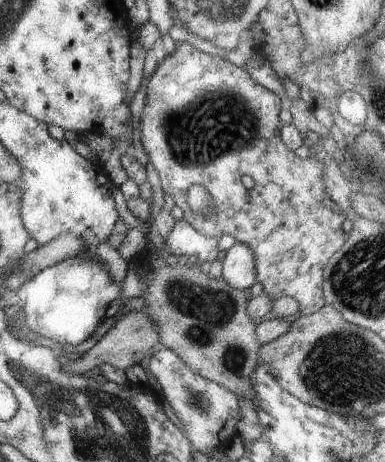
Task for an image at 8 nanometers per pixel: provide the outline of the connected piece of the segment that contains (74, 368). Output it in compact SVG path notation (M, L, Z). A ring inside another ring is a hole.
M142 309L141 311L133 311L122 315L121 319L111 327L103 337L91 349L79 355L76 360L69 361L68 364L61 366L63 373L69 375L87 375L87 373L94 367L99 367L103 364L111 365L120 371L129 369L131 365L136 365L147 355L147 352L155 343L158 343L157 331L155 325L151 323L149 315Z

